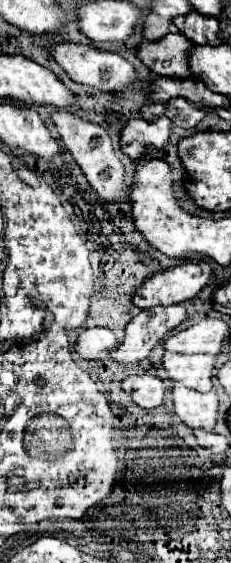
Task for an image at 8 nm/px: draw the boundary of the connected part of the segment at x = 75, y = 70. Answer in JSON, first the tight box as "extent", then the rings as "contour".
{"extent":[43,42,135,92],"contour":[[[57,42],[57,44],[43,44],[43,46],[51,52],[55,62],[59,62],[59,66],[67,72],[67,76],[73,82],[93,86],[93,88],[99,88],[103,92],[119,92],[125,86],[135,84],[133,66],[125,58],[121,58],[119,54],[105,52],[105,50],[99,50],[99,48],[89,46],[89,44],[75,44],[75,42]]]}

